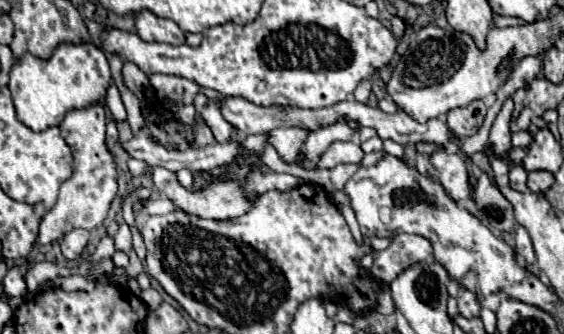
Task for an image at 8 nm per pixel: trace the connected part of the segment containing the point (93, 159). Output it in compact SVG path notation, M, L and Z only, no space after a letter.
M92 105L88 109L70 111L60 123L62 137L74 155L74 175L62 183L58 203L54 209L42 219L40 233L36 243L48 245L52 241L62 239L68 231L82 227L94 229L96 223L102 223L108 215L110 203L118 193L118 171L116 171L116 155L106 147L106 115L100 105Z

